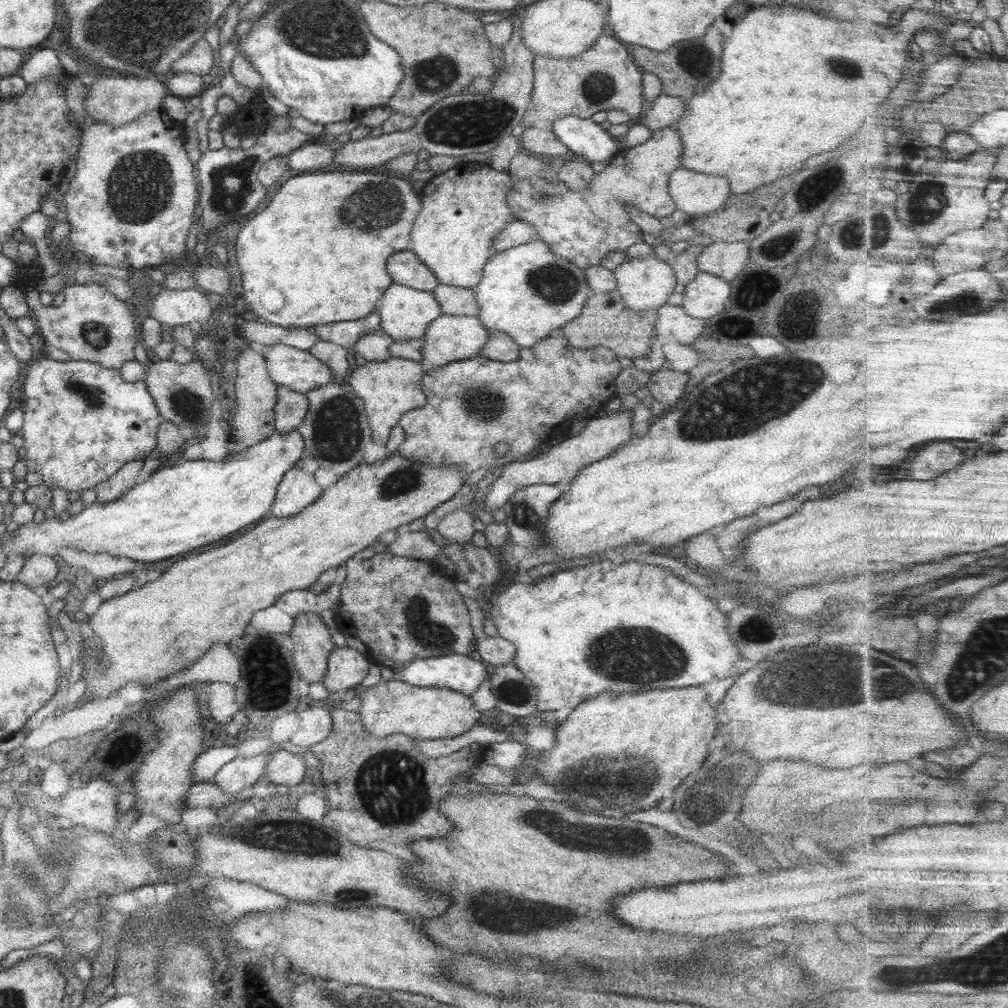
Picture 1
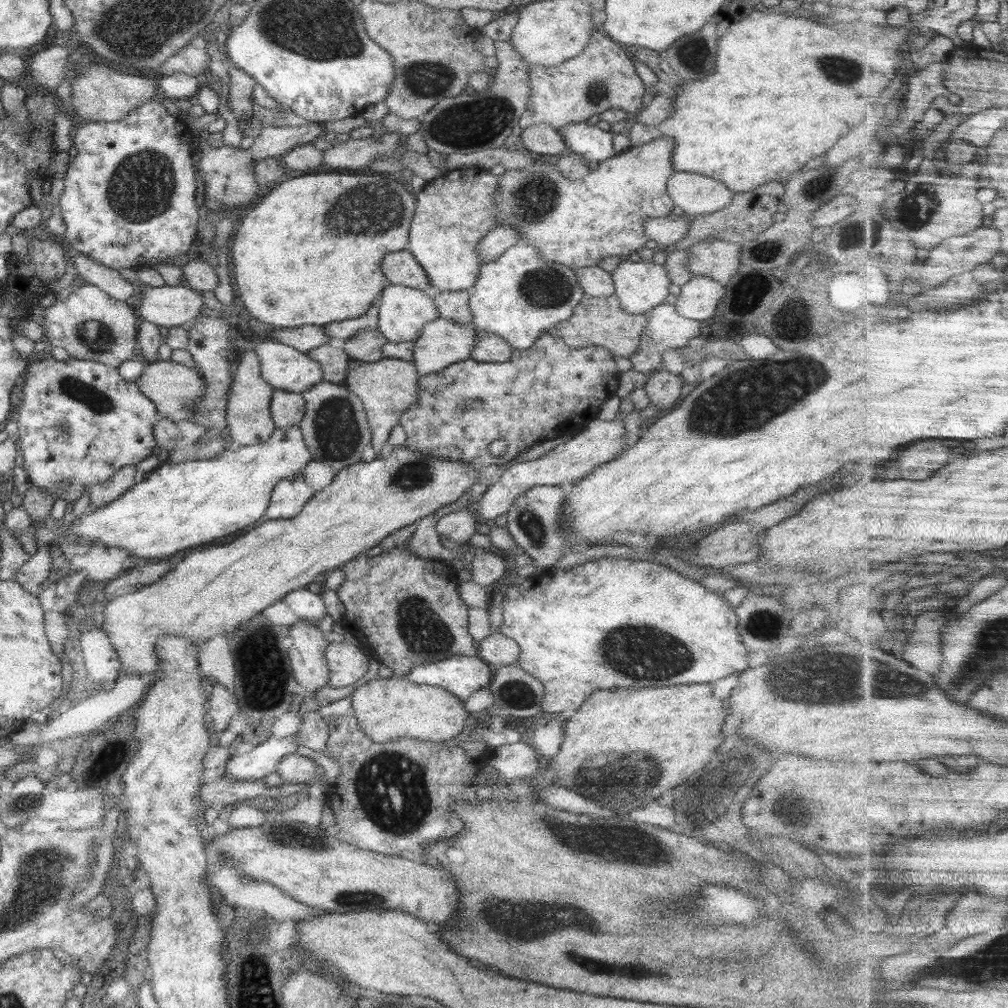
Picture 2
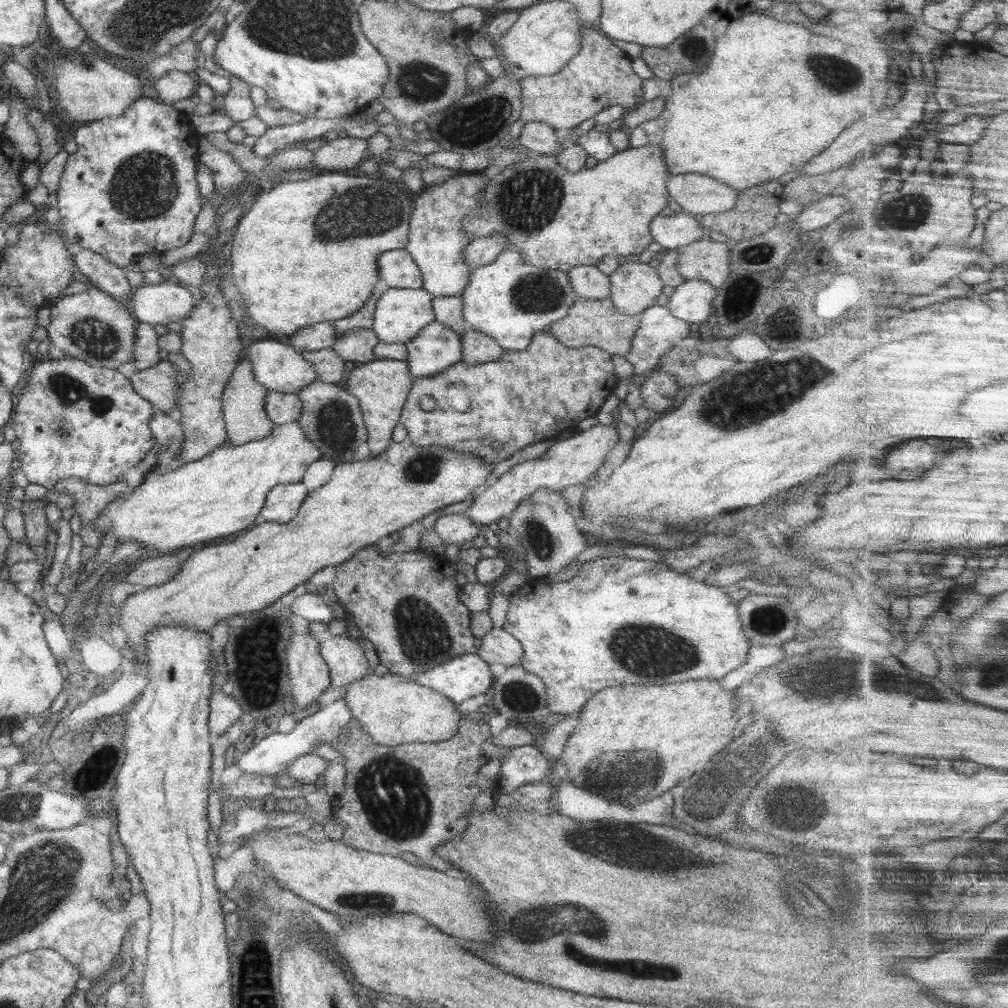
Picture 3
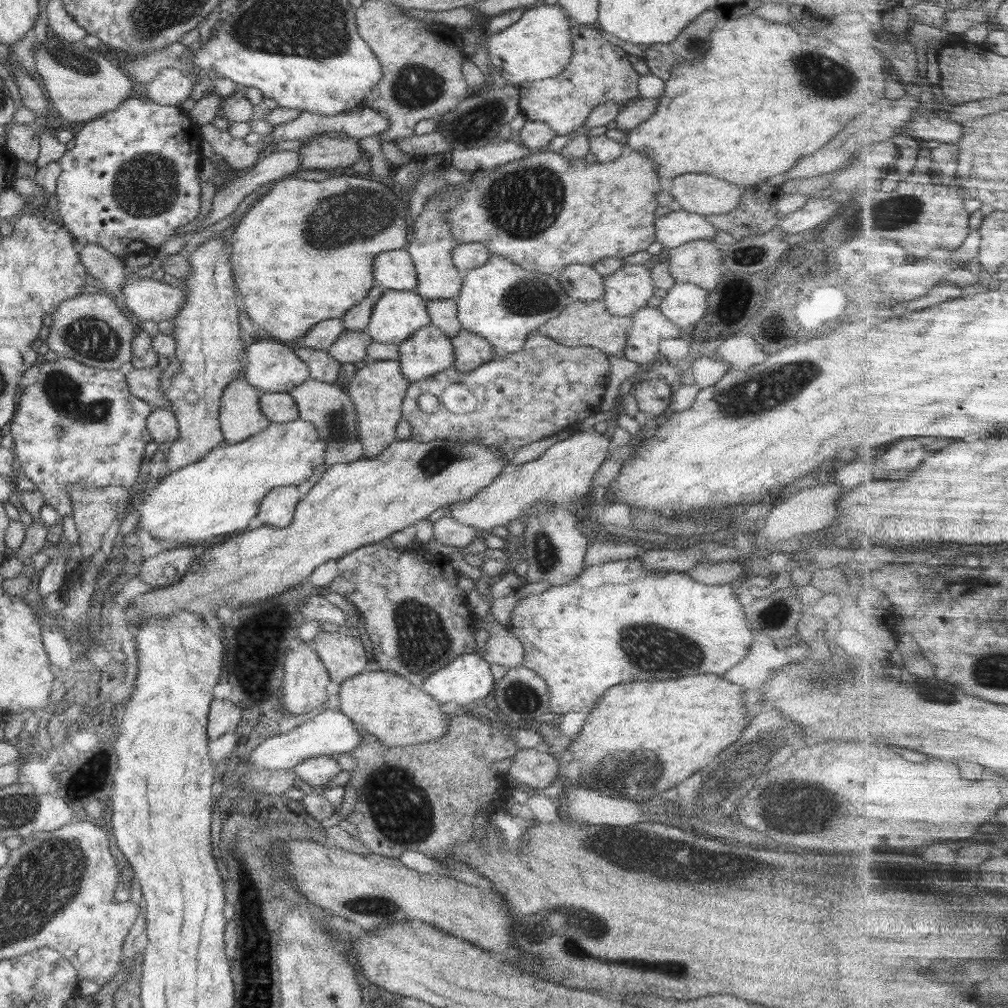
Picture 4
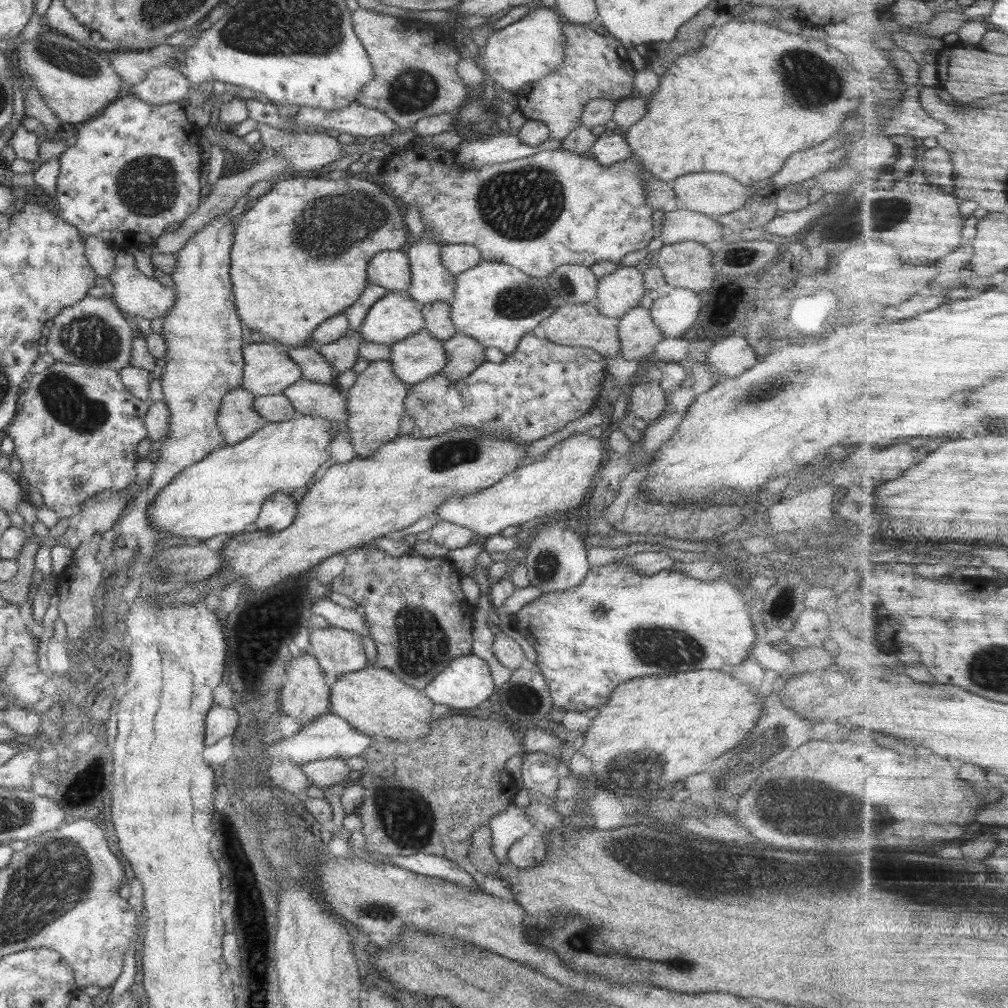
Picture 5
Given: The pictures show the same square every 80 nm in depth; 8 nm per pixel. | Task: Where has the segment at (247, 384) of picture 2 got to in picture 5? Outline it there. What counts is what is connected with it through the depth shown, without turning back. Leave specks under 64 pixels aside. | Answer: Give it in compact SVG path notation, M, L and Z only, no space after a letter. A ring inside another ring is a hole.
M243 385L233 388L223 396L217 425L226 440L224 444L236 444L267 424L262 416L252 410L254 397Z

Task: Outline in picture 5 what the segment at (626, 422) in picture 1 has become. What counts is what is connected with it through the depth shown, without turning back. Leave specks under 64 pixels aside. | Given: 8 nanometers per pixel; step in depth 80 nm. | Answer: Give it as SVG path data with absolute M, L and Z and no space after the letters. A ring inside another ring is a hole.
M588 432L572 435L551 446L543 458L532 464L516 467L496 484L480 492L451 496L435 510L440 521L448 521L473 530L476 536L498 535L508 526L517 526L528 520L564 513L586 501L596 482L596 471L602 462L604 442Z

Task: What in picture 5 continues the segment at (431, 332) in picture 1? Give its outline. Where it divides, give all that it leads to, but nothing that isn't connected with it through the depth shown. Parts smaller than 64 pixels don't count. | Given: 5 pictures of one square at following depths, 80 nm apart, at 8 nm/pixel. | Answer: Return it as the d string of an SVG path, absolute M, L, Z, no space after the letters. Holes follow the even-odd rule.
M425 328L390 346L393 373L406 385L421 383L446 366L442 342Z

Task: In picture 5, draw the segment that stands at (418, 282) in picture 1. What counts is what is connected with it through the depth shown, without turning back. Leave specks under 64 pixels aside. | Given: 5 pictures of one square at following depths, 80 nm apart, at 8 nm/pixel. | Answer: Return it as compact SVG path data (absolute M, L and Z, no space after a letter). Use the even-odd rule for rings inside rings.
M402 250L377 252L368 263L368 284L374 284L388 292L410 289L410 265L408 255Z

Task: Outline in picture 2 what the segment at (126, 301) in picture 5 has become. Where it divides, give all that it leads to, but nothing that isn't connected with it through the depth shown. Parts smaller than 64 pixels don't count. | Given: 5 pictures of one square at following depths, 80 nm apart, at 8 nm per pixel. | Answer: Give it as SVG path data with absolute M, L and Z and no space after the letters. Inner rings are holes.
M158 286L142 292L136 315L158 326L180 327L200 318L206 306L201 295L187 286Z

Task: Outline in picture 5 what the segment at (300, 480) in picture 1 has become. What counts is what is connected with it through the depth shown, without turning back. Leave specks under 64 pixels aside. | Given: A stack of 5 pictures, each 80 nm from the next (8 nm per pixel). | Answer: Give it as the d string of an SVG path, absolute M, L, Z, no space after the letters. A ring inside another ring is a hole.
M282 492L268 495L255 520L258 531L271 533L288 528L297 513L296 498Z

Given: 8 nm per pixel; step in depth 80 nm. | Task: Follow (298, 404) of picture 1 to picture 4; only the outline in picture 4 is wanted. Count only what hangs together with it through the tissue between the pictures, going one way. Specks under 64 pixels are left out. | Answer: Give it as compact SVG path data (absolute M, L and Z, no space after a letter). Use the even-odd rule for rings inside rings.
M261 393L259 403L260 412L270 422L284 423L299 419L298 406L290 393Z

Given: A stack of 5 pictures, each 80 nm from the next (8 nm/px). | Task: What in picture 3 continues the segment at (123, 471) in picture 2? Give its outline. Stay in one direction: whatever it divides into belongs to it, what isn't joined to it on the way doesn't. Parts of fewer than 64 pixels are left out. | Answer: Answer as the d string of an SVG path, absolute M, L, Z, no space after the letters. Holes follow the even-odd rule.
M125 478L124 480L120 480L120 482L116 481L115 483L107 485L97 485L92 483L88 484L87 482L77 479L62 479L57 482L55 489L58 492L72 495L73 499L75 500L75 504L72 506L72 508L74 508L75 514L80 516L82 523L80 536L84 545L93 547L100 545L100 540L102 540L103 532L99 532L99 530L97 530L93 524L110 501L113 501L118 497L124 497L128 494L129 491L125 482Z

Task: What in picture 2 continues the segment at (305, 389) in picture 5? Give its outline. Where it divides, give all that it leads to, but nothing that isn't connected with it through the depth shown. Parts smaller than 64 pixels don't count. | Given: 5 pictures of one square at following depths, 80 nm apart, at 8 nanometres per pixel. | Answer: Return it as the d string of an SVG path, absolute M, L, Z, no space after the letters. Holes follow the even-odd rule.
M323 380L301 395L305 400L305 414L299 427L308 450L312 453L312 461L332 462L332 460L338 460L338 462L348 462L348 464L360 462L364 447L371 444L371 431L366 420L363 402L356 394L342 385Z

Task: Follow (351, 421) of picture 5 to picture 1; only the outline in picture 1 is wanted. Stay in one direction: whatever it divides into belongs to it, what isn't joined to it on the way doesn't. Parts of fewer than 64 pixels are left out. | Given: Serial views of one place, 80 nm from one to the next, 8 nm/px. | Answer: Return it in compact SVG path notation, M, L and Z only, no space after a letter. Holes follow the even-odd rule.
M390 358L386 361L370 362L358 366L349 373L345 385L364 401L365 412L373 434L373 440L385 445L390 433L400 418L413 408L424 406L426 395L421 387L424 368L421 363L406 358Z

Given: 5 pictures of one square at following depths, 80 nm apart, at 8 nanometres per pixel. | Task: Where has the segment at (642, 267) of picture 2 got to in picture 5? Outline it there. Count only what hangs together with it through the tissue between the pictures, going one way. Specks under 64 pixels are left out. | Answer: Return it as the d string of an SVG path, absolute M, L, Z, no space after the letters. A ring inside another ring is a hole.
M619 265L612 273L598 279L596 288L596 304L598 312L608 318L620 319L631 309L637 308L640 301L648 291L644 288L644 278L642 273L633 266Z

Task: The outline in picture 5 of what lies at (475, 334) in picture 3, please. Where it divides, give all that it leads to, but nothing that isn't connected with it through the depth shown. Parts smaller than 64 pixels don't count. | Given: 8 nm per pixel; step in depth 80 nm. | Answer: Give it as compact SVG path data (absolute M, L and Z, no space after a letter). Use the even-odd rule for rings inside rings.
M460 331L446 340L442 348L447 361L442 375L452 383L461 381L486 361L484 348Z

